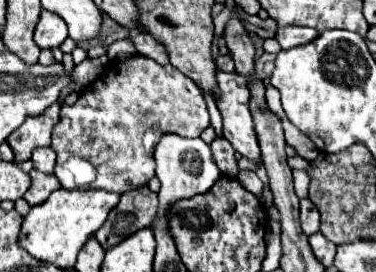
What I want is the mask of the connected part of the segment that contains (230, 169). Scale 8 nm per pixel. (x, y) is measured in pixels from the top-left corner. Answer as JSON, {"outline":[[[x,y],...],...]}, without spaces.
{"outline":[[[215,138],[215,142],[211,144],[213,150],[213,158],[221,170],[221,174],[229,180],[233,180],[237,176],[237,160],[235,160],[235,150],[231,148],[231,144],[225,138]]]}

